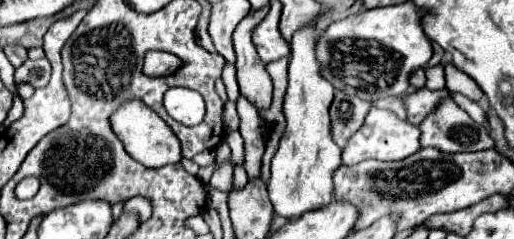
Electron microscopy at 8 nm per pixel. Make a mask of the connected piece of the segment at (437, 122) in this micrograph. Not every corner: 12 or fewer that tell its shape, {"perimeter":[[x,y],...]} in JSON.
{"perimeter":[[449,99],[419,129],[423,147],[495,147],[487,127]]}

